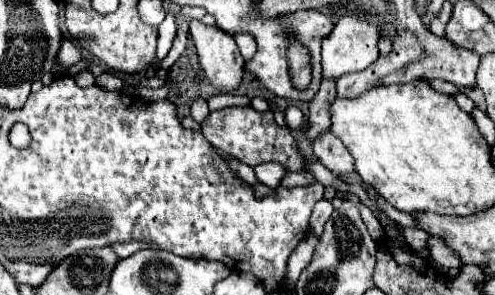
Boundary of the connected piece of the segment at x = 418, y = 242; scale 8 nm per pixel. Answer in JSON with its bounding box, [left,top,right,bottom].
[403,227,429,251]

